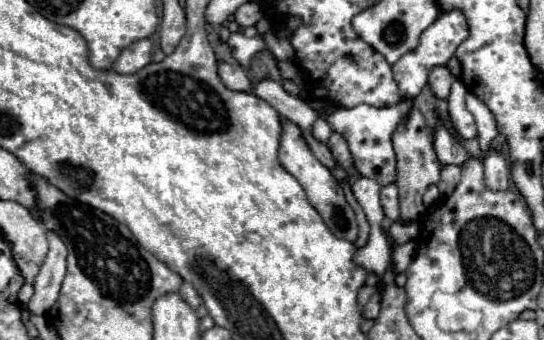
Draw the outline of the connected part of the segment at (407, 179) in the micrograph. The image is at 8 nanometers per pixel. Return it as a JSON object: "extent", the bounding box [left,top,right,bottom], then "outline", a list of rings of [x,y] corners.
{"extent":[393,108,439,222],"outline":[[[413,108],[409,112],[409,118],[393,134],[393,148],[397,154],[397,186],[399,186],[401,220],[403,222],[417,220],[427,212],[423,206],[423,194],[427,186],[437,184],[439,180],[439,162],[437,162],[437,154],[433,154],[433,138],[419,110]]]}

